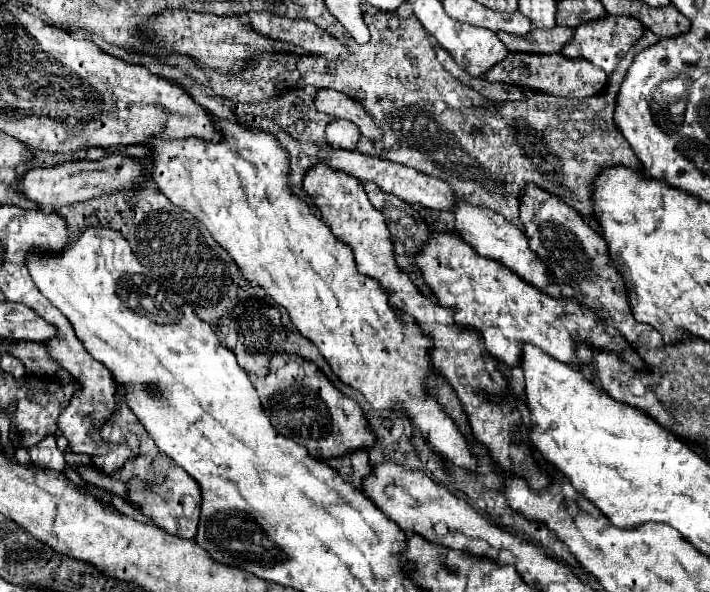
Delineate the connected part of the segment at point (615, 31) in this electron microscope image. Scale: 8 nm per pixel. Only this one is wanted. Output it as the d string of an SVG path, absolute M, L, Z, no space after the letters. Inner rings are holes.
M607 14L605 18L579 24L573 30L573 38L563 46L561 54L565 54L565 58L585 58L591 64L605 70L607 74L611 74L615 70L617 62L623 58L623 54L635 44L635 40L641 34L643 34L643 26L641 26L641 22L637 22L637 18Z

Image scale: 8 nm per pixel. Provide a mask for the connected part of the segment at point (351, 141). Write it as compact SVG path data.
M333 120L331 124L327 124L325 134L327 134L327 142L331 146L345 148L345 150L355 150L357 140L361 136L357 126L353 126L353 122L349 122L349 120Z

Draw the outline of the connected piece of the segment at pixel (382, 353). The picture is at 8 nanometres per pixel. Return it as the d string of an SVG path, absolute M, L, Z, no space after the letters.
M211 114L215 130L221 134L219 142L207 142L201 138L183 138L183 140L165 140L149 136L145 148L151 152L151 180L157 188L179 208L191 212L213 238L229 252L237 262L243 276L261 286L277 304L281 304L293 322L293 326L309 338L323 358L331 364L331 370L349 386L359 390L371 408L403 408L415 426L423 432L431 448L443 454L457 466L475 470L475 458L467 448L467 440L457 430L453 420L439 408L435 398L425 394L425 376L431 372L429 350L433 342L421 332L411 316L401 314L391 306L385 290L355 268L351 248L331 234L329 226L321 220L319 210L309 206L305 200L297 198L291 192L289 174L291 162L289 152L277 142L277 138L261 128L253 128L241 122L229 122Z

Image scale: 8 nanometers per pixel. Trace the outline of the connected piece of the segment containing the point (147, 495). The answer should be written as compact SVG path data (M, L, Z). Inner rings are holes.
M173 466L169 472L169 482L161 484L159 490L149 490L147 486L139 484L137 478L133 478L127 484L127 492L129 492L129 500L133 502L133 506L141 508L143 514L151 516L155 520L157 526L161 526L163 530L167 530L169 534L175 534L179 538L189 538L193 540L197 534L197 522L199 522L199 506L201 506L201 490L197 486L197 482L193 482L193 478L181 470L179 466Z

